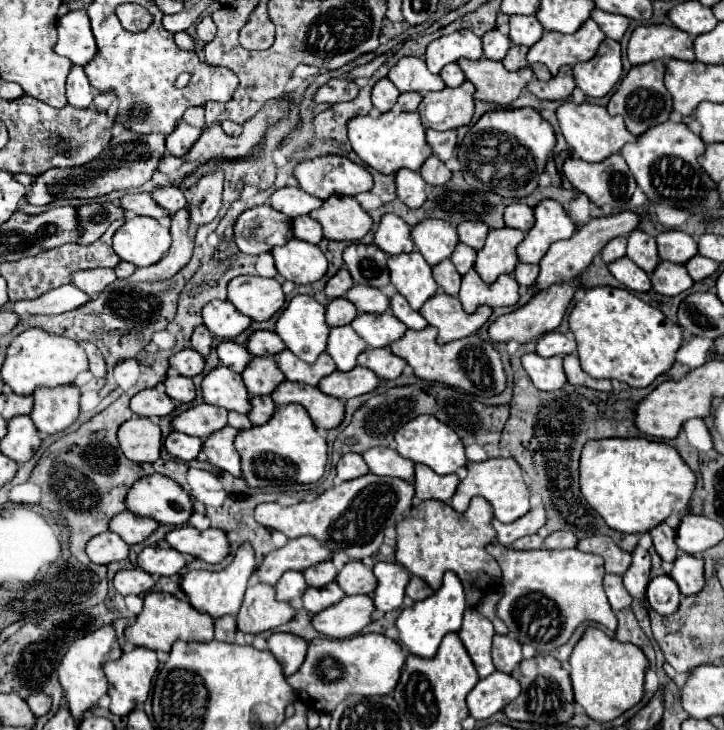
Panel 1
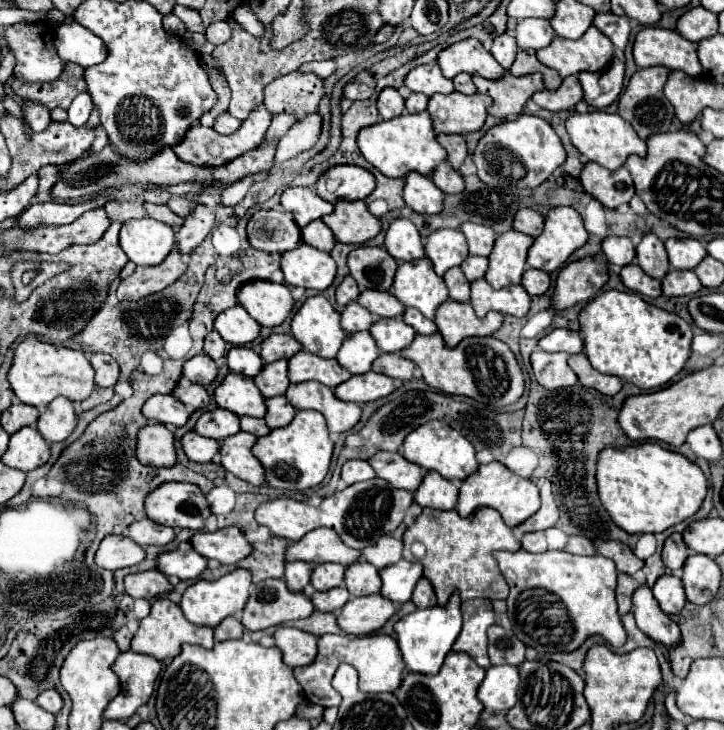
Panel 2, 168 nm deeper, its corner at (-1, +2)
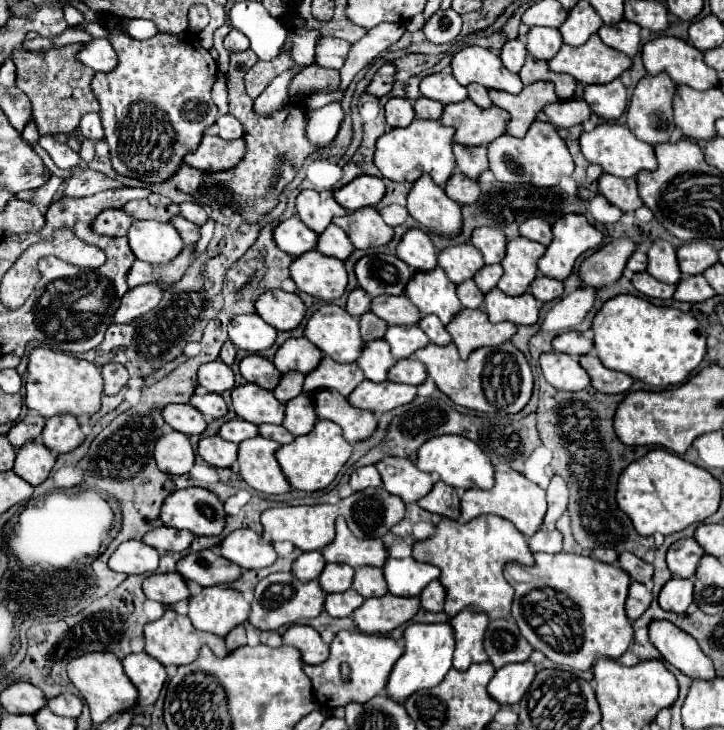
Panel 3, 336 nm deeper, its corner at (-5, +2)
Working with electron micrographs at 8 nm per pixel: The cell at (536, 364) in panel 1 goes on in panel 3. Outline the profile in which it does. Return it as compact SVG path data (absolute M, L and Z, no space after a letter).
M561 352L541 354L539 364L541 364L545 380L557 390L579 392L579 390L587 388L591 382L589 374L569 354L561 354Z

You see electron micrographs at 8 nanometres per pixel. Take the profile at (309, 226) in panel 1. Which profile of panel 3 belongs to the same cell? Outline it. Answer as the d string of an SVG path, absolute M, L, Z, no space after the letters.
M331 224L331 226L327 226L327 230L319 236L317 250L319 250L321 254L325 254L325 256L331 256L331 258L337 258L337 260L343 260L343 262L345 262L345 260L353 254L355 246L351 244L351 240L347 238L347 234L345 234L339 226Z

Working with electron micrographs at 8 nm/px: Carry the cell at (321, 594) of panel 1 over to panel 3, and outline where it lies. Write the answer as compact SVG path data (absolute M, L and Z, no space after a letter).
M349 588L343 594L327 594L325 610L333 618L345 618L345 616L351 616L363 602L365 602L365 598L359 596L353 588Z

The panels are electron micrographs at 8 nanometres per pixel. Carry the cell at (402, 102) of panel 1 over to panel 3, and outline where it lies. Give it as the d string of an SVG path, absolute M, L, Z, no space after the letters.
M419 98L419 100L415 100L415 112L417 112L417 118L439 120L443 114L443 104L429 100L429 98Z

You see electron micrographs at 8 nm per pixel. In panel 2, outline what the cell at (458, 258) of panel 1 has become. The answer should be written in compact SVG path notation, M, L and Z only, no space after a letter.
M469 254L469 256L461 262L461 270L463 270L463 274L467 276L469 282L479 280L479 278L483 278L483 274L487 272L487 258Z

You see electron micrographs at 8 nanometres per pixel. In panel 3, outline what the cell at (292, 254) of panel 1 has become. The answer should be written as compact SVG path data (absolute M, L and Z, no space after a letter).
M317 250L299 256L291 264L291 278L301 292L325 302L341 298L347 288L347 272L343 262L337 258L327 258Z

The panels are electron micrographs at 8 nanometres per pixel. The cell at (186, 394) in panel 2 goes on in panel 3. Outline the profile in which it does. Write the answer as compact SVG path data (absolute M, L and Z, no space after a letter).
M203 392L191 398L191 406L195 406L207 418L223 418L227 414L227 404L219 394Z

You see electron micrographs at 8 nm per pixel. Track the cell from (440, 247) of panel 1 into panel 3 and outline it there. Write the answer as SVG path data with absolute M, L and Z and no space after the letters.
M461 244L445 248L439 254L439 266L445 270L453 284L461 284L465 280L471 280L477 270L485 266L485 262L473 244Z

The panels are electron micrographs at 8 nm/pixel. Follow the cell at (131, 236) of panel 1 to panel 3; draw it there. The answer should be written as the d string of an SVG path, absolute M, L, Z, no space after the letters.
M139 220L129 228L129 246L139 260L155 266L167 264L183 250L183 240L173 224Z

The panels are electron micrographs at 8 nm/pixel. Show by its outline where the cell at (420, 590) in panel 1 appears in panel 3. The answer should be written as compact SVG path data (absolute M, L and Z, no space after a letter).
M439 580L431 582L423 594L421 594L421 606L429 612L441 612L443 610L443 602L445 602L445 588L441 586Z

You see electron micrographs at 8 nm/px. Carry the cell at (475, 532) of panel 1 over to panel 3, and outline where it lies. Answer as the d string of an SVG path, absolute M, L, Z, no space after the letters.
M479 516L473 518L467 524L459 524L455 520L449 518L441 518L441 522L437 524L437 534L423 540L423 542L415 542L413 544L413 558L419 562L427 562L427 564L435 564L441 570L441 578L439 582L443 584L447 596L445 596L445 612L449 616L459 614L465 608L473 608L477 612L487 614L491 620L495 618L503 618L511 612L511 602L513 602L513 588L511 584L503 578L503 568L507 562L517 562L521 566L533 566L533 554L527 546L527 538L505 518L499 516Z

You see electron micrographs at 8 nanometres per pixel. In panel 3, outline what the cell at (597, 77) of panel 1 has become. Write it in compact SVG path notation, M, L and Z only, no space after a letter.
M621 78L605 86L585 86L583 98L603 120L617 120L627 108L627 92Z

